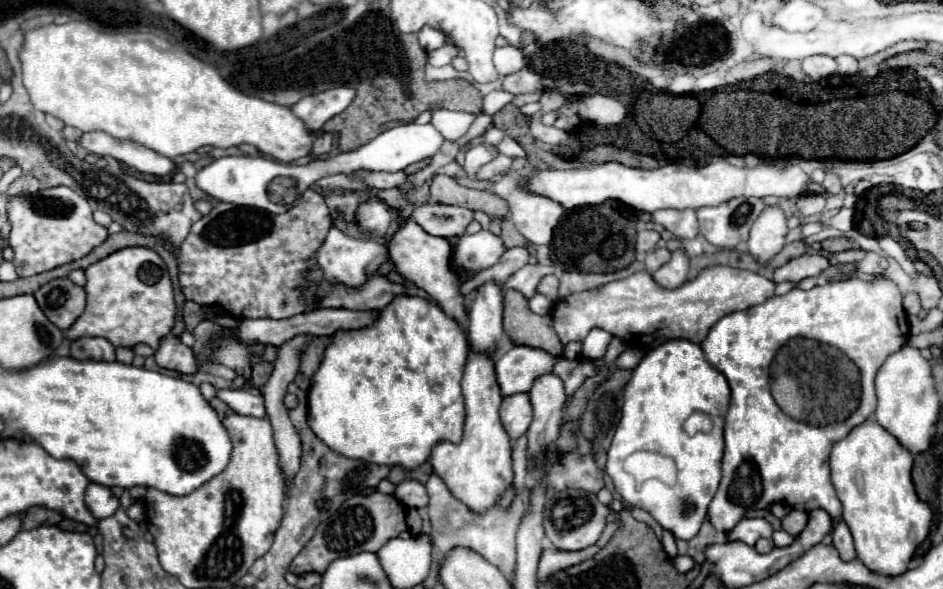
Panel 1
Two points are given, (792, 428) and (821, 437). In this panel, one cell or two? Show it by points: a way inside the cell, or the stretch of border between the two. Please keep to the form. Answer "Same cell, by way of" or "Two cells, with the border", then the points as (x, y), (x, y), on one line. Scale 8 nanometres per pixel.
Same cell, by way of (806, 433)

